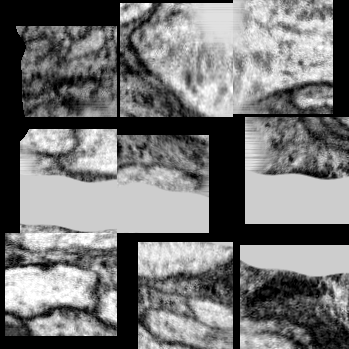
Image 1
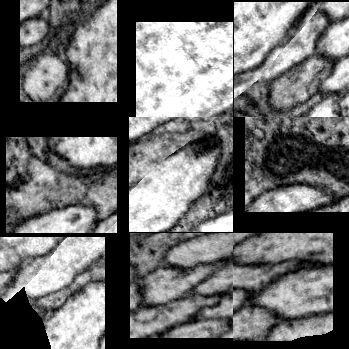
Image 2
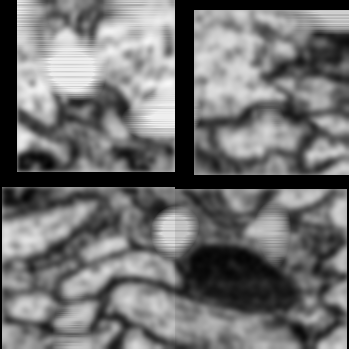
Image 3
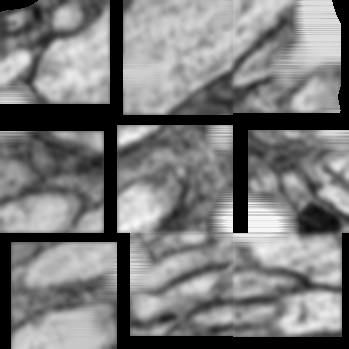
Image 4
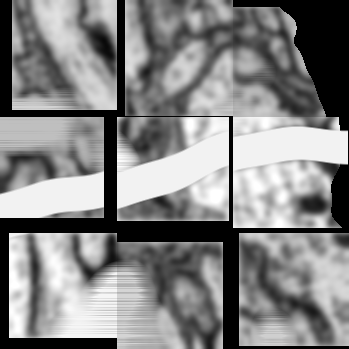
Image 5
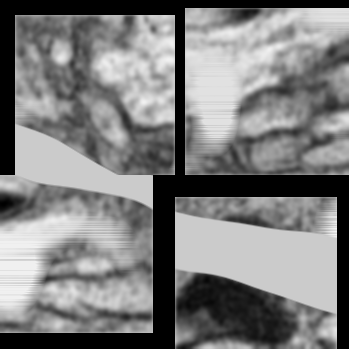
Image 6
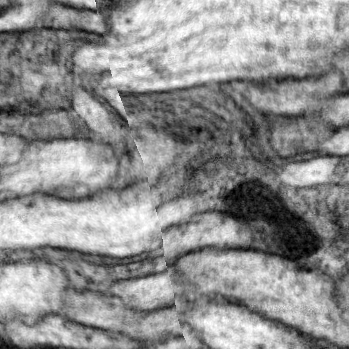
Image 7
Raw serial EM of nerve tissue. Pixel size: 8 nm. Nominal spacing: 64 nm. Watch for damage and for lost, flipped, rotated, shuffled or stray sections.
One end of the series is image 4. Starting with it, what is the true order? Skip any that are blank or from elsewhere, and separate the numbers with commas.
4, 1, 2, 7, 5, 6, 3

